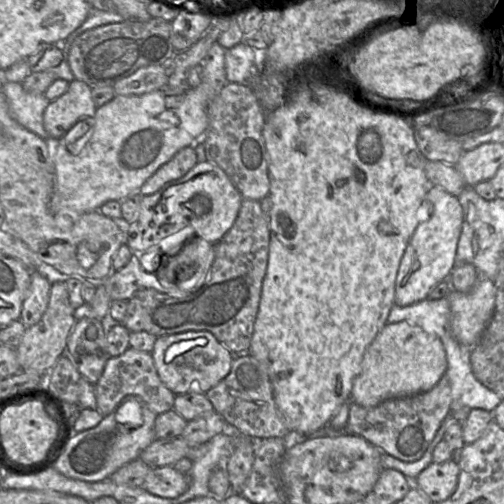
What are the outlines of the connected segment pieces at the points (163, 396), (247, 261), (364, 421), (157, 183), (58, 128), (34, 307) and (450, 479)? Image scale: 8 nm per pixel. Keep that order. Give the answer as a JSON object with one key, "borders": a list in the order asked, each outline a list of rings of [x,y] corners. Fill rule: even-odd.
{"borders":[[[[129,347],[123,354],[109,357],[95,386],[97,409],[103,416],[112,413],[127,396],[140,397],[157,415],[173,409],[175,394],[158,376],[152,354]]],[[[244,198],[230,230],[214,245],[214,260],[209,275],[198,290],[184,297],[172,297],[152,288],[139,289],[127,301],[123,324],[130,332],[146,331],[156,337],[186,331],[209,331],[231,352],[247,352],[259,309],[262,283],[269,257],[270,230],[266,215],[257,200]]],[[[444,374],[430,390],[413,396],[388,399],[369,408],[349,401],[346,429],[349,433],[363,437],[384,453],[402,461],[414,462],[423,456],[450,412],[451,389],[448,377]]],[[[194,146],[182,148],[141,186],[140,193],[142,196],[156,193],[167,183],[183,177],[197,163]]],[[[74,79],[64,94],[48,103],[43,125],[49,139],[62,138],[81,117],[94,117],[97,107],[91,89],[85,82]]],[[[39,271],[31,272],[31,282],[22,304],[20,320],[30,327],[42,318],[45,313],[51,291],[51,282]]],[[[455,458],[443,463],[432,462],[419,473],[415,482],[413,482],[412,479],[412,486],[416,485],[433,503],[439,503],[448,499],[455,492],[458,484],[459,472],[459,466]]]]}

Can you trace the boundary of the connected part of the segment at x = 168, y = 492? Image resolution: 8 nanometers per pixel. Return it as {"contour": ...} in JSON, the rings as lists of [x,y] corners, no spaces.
{"contour":[[[173,466],[153,467],[142,485],[148,492],[164,497],[177,498],[190,485],[188,474],[176,471]]]}

